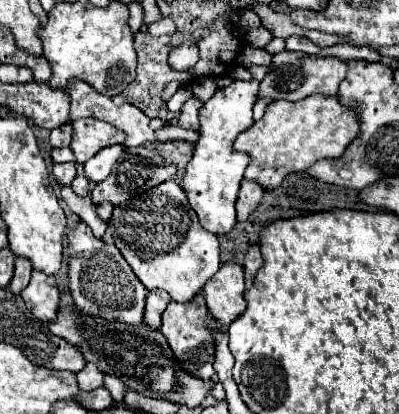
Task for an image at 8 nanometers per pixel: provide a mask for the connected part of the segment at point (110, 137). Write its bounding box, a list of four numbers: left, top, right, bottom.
[71,119,125,163]

